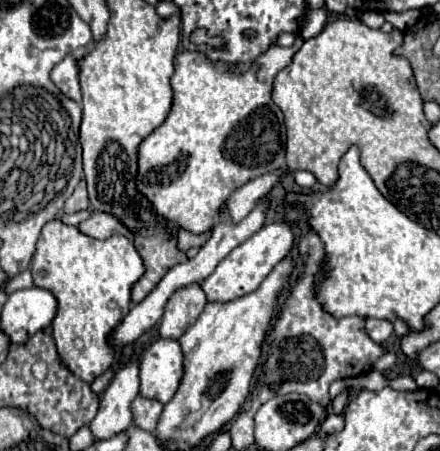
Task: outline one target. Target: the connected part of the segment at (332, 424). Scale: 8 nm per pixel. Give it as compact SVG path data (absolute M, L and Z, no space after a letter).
M331 413L331 415L323 421L323 425L321 425L321 433L325 433L325 435L329 435L329 433L337 433L337 431L341 431L343 425L345 425L345 417L343 417L343 415L335 415L335 413Z

